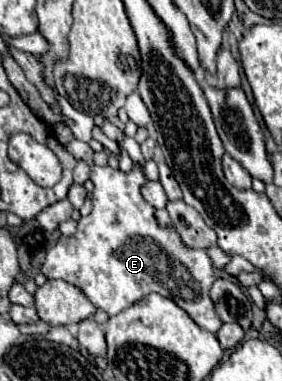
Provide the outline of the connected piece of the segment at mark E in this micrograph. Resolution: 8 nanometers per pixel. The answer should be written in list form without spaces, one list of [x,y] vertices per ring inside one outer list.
[[[80,140],[70,142],[66,150],[77,160],[84,160],[90,164],[90,180],[94,182],[92,212],[78,220],[78,230],[74,236],[60,236],[56,246],[48,250],[46,260],[42,264],[42,274],[46,278],[60,278],[78,286],[96,308],[106,310],[110,316],[122,312],[130,304],[138,302],[142,296],[158,292],[174,300],[182,310],[186,310],[200,328],[208,332],[218,332],[222,322],[218,320],[214,302],[210,300],[210,288],[216,280],[212,260],[206,250],[186,248],[178,232],[174,232],[174,226],[160,226],[160,222],[154,216],[154,206],[148,204],[140,192],[142,186],[148,182],[144,166],[134,164],[130,172],[122,172],[120,168],[114,170],[110,166],[94,166],[94,151],[88,143]]]

